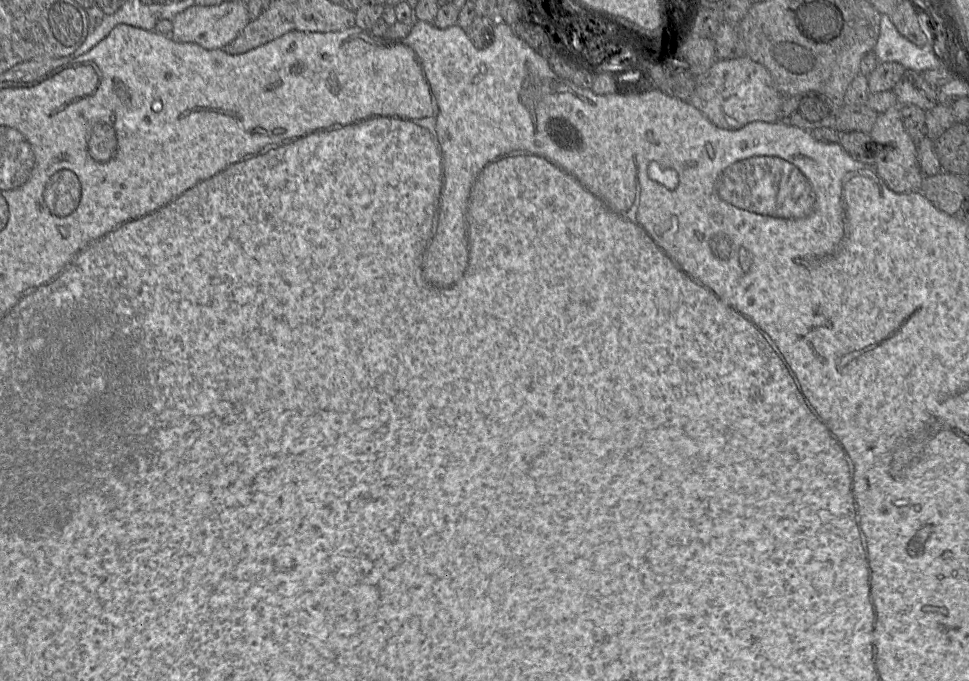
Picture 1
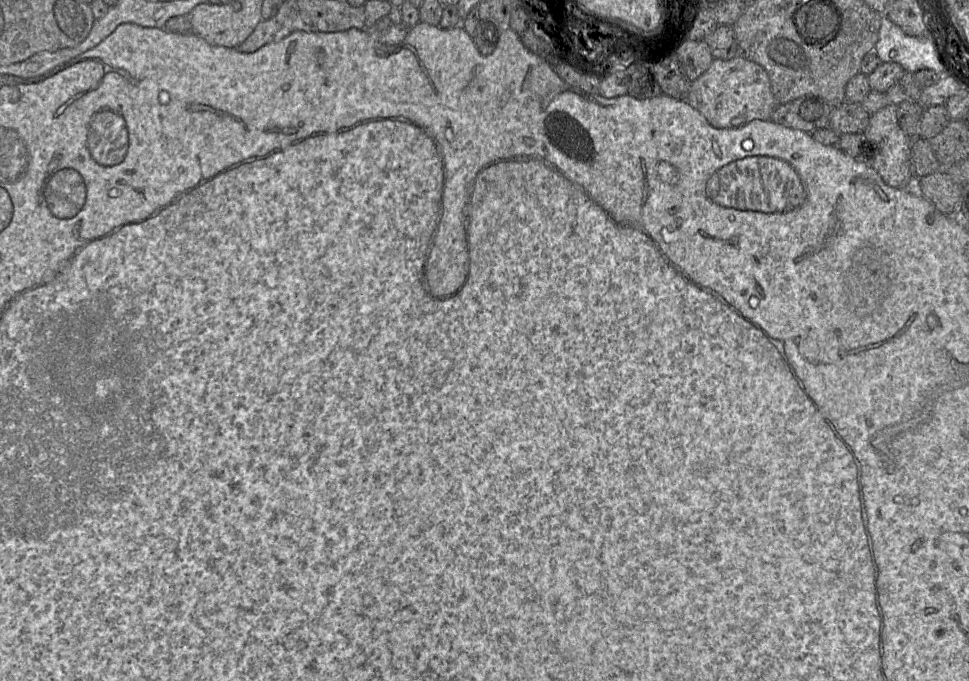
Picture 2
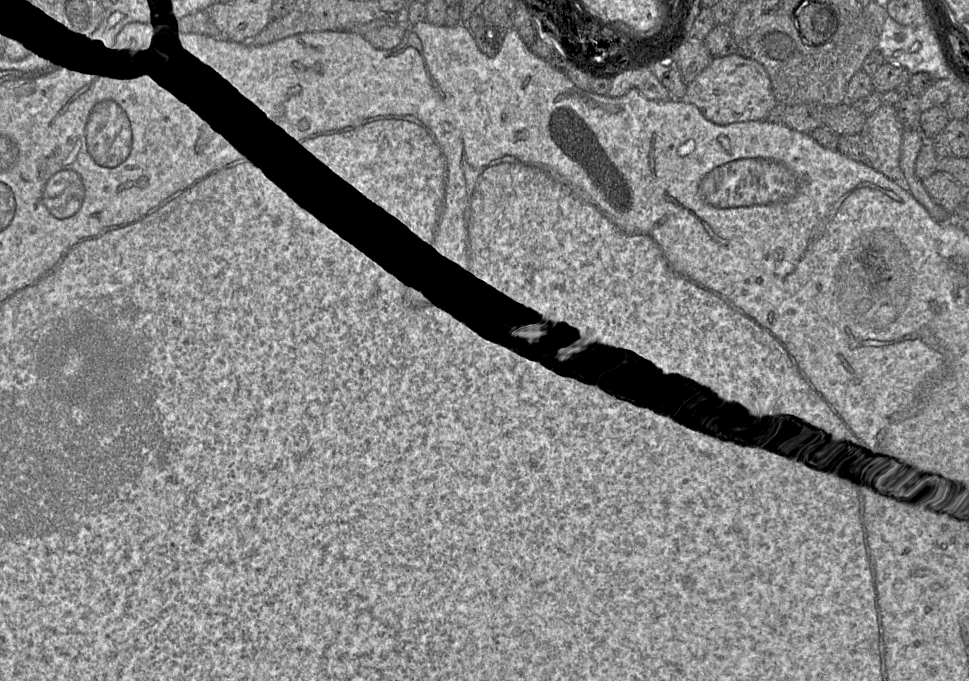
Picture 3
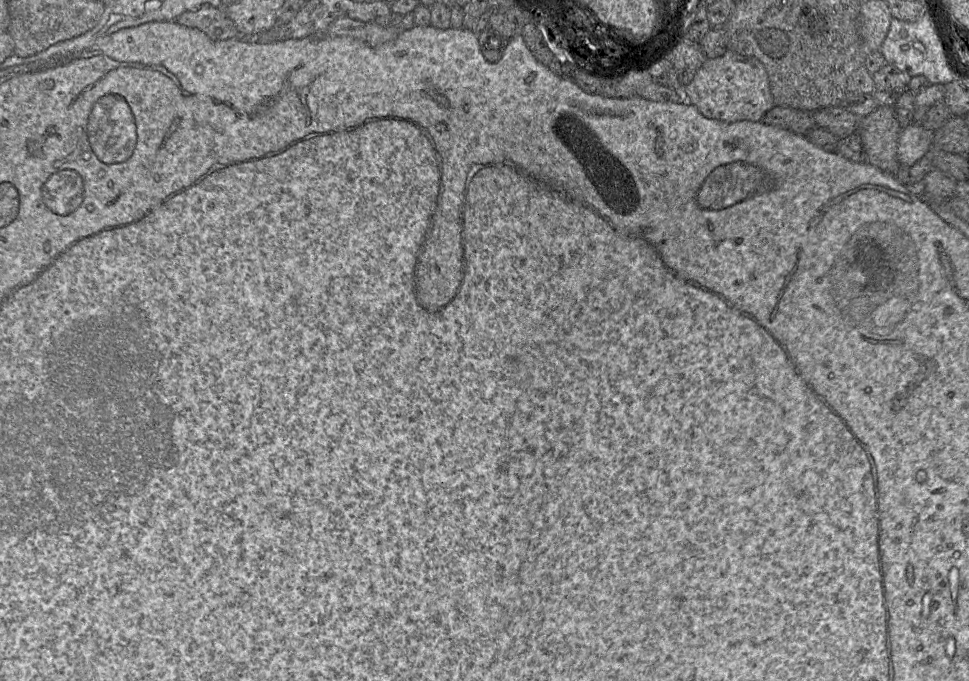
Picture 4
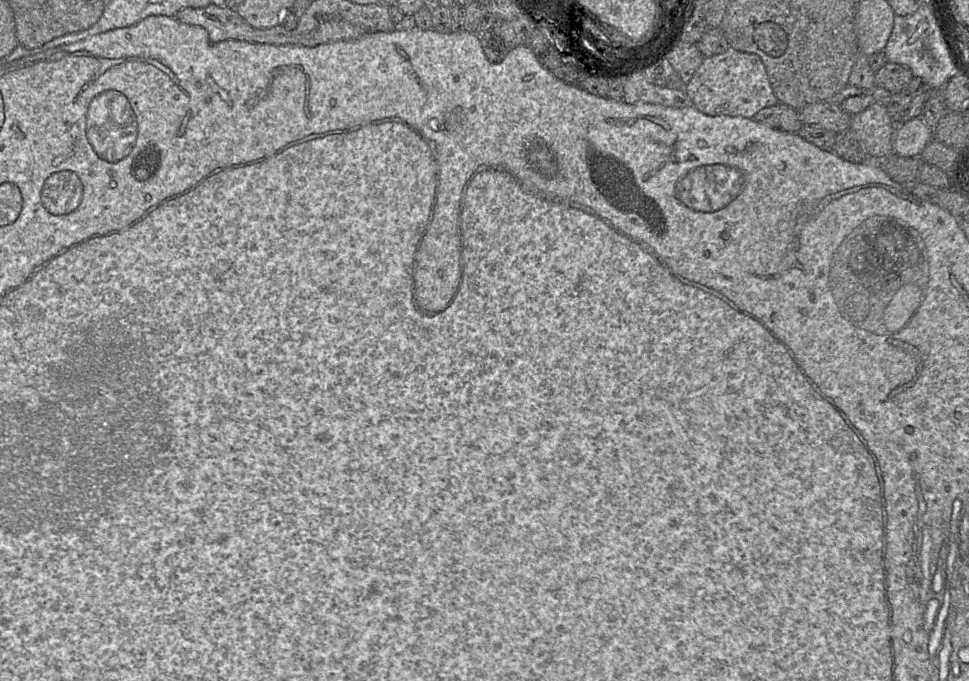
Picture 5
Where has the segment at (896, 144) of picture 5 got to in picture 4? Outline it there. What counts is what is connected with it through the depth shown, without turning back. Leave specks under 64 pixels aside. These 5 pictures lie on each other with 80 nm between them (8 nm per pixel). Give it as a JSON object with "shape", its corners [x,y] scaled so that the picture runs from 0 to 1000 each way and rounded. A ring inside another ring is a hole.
{"shape":[[[949,181],[932,188],[927,204],[927,236],[929,244],[941,244],[962,222],[962,195]]]}

